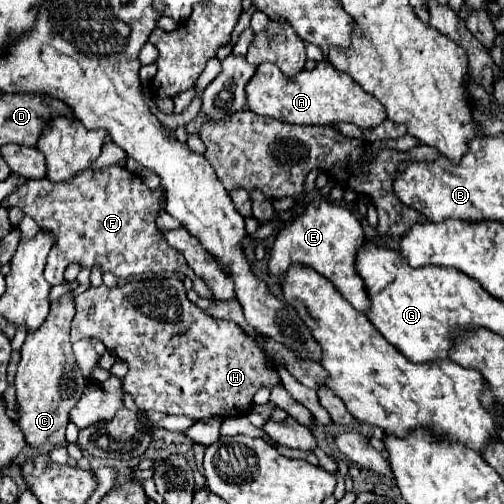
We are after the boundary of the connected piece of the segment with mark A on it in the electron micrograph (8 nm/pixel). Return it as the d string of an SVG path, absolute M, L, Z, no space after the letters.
M321 61L313 71L301 71L293 77L283 75L275 63L263 63L247 83L245 97L249 111L295 125L333 125L347 121L361 129L373 129L387 119L383 105L365 93L347 73L331 67L329 61Z

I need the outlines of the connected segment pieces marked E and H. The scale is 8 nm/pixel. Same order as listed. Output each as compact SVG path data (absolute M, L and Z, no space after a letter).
M323 197L313 199L305 205L303 213L293 217L287 225L283 225L277 231L275 243L269 253L269 271L271 275L277 277L277 275L283 275L287 267L291 267L293 263L307 265L315 269L319 275L327 277L335 285L335 289L357 311L367 311L369 297L365 293L365 285L361 277L355 271L355 253L357 253L357 247L361 245L361 239L365 239L363 229L357 217L349 209L333 205Z
M163 277L163 279L143 279L143 281L129 281L125 285L117 285L117 287L105 287L105 285L99 285L99 287L91 287L89 291L81 293L75 297L75 305L77 305L77 313L75 313L75 319L71 323L71 343L79 341L79 339L99 339L103 341L103 345L107 347L107 351L111 355L115 355L117 359L125 361L129 365L129 373L123 377L123 391L129 393L137 407L141 411L157 411L157 413L163 413L163 415L187 415L187 417L193 417L193 419L203 419L203 417L235 417L235 415L245 415L251 407L253 407L253 395L259 387L273 387L275 383L279 383L279 375L271 369L271 363L265 359L261 347L249 337L243 333L243 329L233 323L233 321L223 321L223 319L215 319L207 313L203 313L197 305L193 305L187 295L185 295L185 287L183 287L183 281L179 277Z

